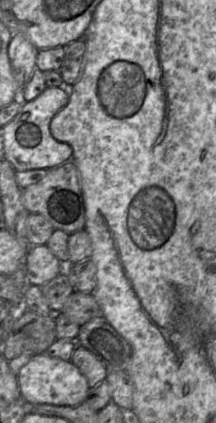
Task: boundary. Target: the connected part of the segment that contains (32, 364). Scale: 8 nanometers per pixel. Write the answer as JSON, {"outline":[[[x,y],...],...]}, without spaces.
{"outline":[[[45,353],[34,354],[21,368],[17,377],[22,397],[34,404],[77,406],[86,399],[90,390],[86,377],[71,361],[64,361]]]}

